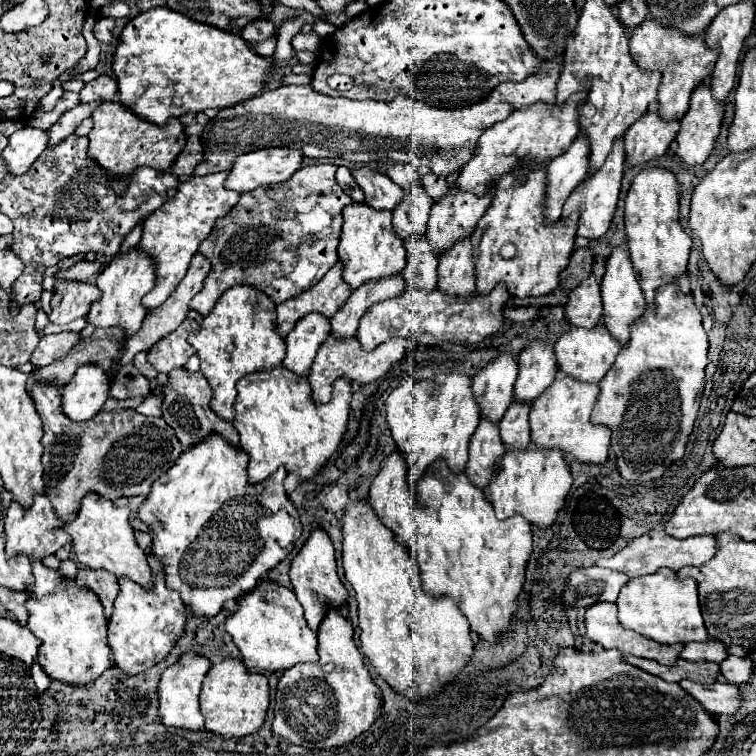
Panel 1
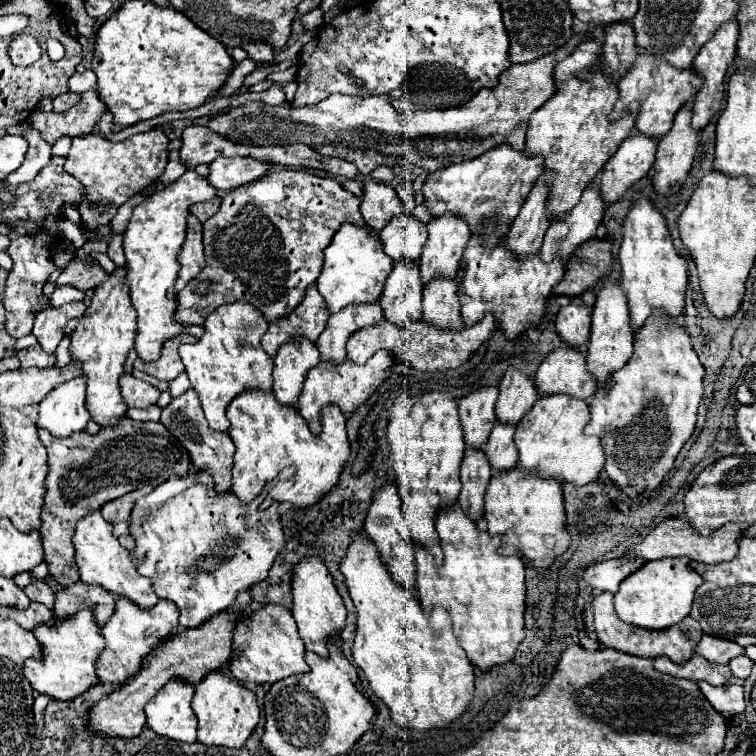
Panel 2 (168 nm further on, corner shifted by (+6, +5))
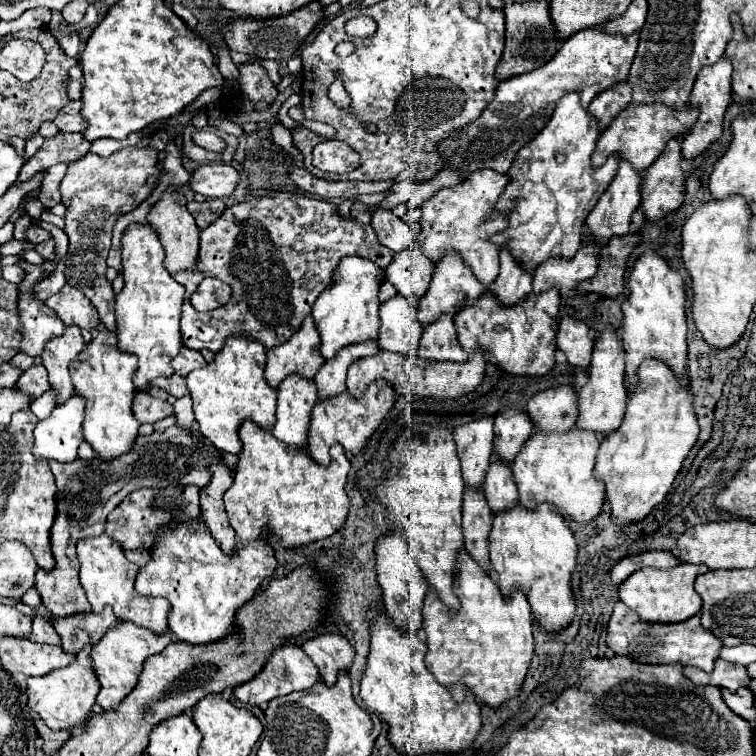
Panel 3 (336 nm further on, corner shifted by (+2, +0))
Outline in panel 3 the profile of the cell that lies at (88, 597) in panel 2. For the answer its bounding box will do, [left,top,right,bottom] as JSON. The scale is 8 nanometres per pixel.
[50,606,116,652]

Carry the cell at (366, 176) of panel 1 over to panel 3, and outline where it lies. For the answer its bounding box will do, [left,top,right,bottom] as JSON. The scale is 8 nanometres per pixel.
[370,206,414,252]

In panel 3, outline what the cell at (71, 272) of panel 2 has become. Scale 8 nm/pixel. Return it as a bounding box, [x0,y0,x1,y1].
[60,148,160,328]

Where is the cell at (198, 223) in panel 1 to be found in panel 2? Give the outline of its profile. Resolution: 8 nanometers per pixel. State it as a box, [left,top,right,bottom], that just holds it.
[124,171,216,361]

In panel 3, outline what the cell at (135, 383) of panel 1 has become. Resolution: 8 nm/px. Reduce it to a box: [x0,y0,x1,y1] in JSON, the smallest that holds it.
[132,390,174,424]

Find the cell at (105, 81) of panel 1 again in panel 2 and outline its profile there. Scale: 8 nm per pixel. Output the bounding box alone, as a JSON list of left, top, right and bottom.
[30,89,106,145]

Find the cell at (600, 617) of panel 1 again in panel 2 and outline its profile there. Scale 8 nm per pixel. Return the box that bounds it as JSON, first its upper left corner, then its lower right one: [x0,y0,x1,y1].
[594,593,704,663]

